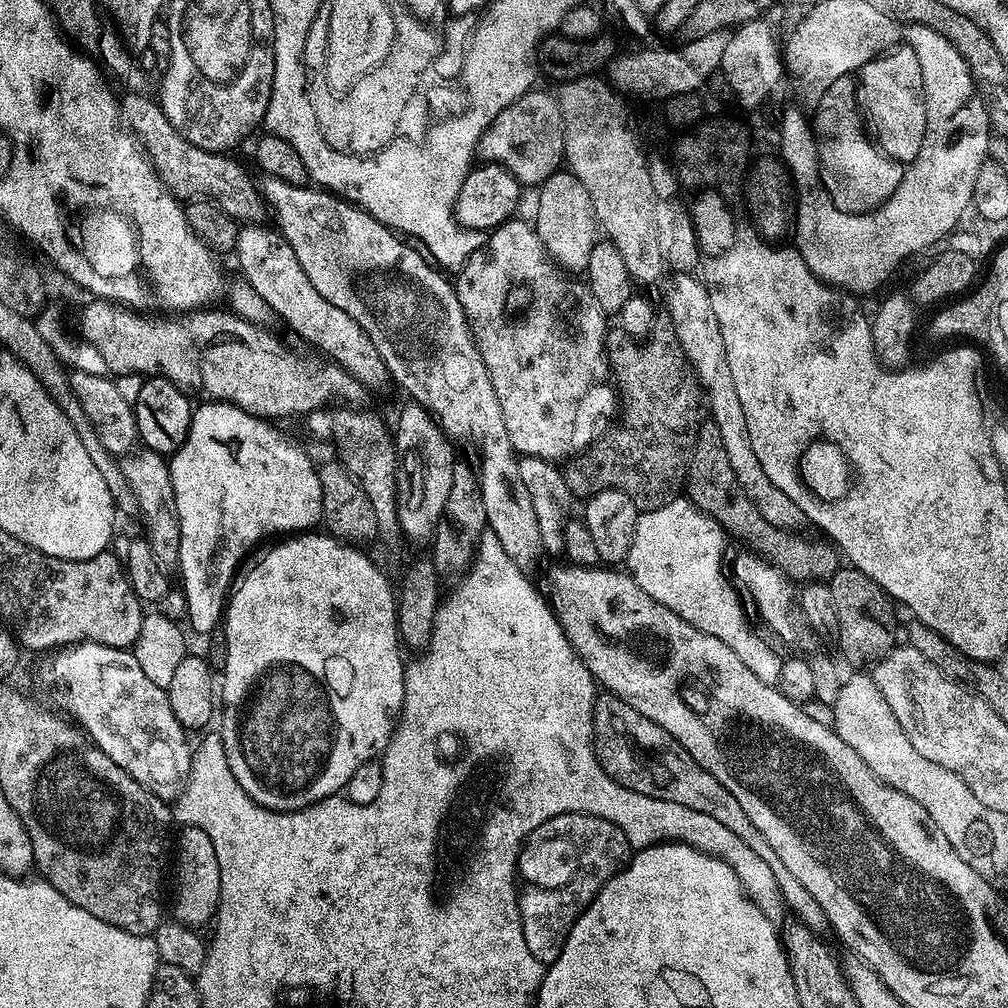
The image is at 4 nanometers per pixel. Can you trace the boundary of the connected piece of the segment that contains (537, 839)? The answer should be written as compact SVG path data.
M558 814L528 835L516 862L518 903L526 947L540 964L547 966L556 961L577 917L604 883L624 867L629 856L624 831L598 814Z

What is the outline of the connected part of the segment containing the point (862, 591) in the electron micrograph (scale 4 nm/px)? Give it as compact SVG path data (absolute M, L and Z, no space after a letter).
M841 566L826 585L833 603L833 618L840 632L840 652L850 663L867 665L894 647L892 632L884 621L892 616L893 601L869 576L857 568Z

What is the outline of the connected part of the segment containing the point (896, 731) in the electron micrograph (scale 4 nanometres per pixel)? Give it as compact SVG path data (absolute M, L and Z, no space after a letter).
M864 673L846 676L841 681L832 711L832 726L842 742L846 742L846 746L850 746L862 758L862 762L866 762L868 769L878 779L894 790L914 798L914 802L918 802L918 806L922 806L922 810L934 818L934 826L946 834L946 842L954 846L963 860L971 861L973 857L966 846L965 833L974 819L985 815L986 809L982 802L978 802L978 798L974 798L974 794L970 794L970 786L966 786L958 774L930 762L930 758L922 758L922 754L910 746L910 738L906 738L871 675Z

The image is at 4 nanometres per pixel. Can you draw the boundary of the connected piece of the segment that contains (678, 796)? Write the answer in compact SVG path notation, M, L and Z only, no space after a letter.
M600 694L596 698L596 709L592 715L592 745L596 747L596 757L604 768L604 773L616 781L621 788L629 788L643 796L666 802L678 802L678 806L686 806L690 810L698 810L698 814L710 814L710 818L718 818L722 826L727 826L733 834L738 834L742 842L750 850L754 850L756 860L760 864L772 864L776 860L774 850L770 850L770 842L758 831L758 826L746 818L742 806L735 800L734 794L710 774L710 770L702 770L690 754L662 726L650 722L638 710L634 710L617 696Z

